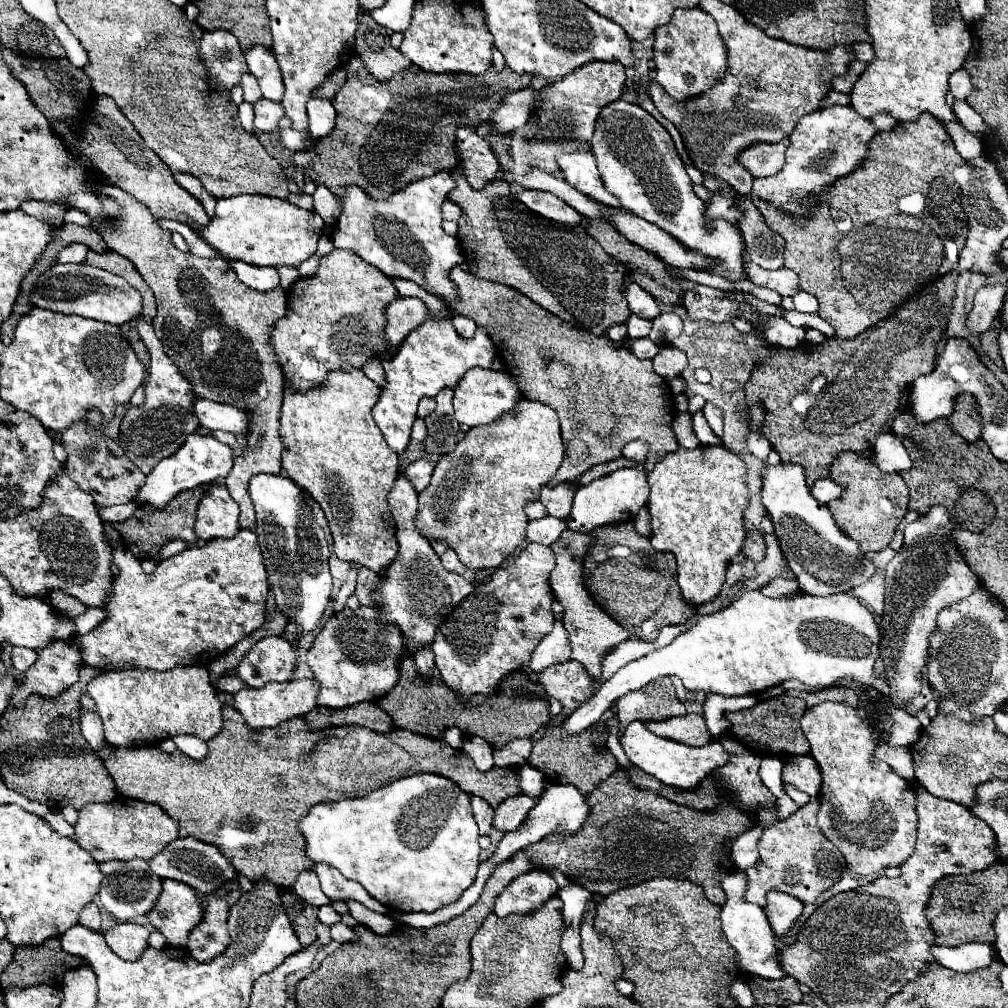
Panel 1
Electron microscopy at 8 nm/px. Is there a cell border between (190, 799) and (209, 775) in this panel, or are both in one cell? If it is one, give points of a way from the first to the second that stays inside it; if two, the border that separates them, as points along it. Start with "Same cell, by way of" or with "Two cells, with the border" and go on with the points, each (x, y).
Same cell, by way of (196, 786)

